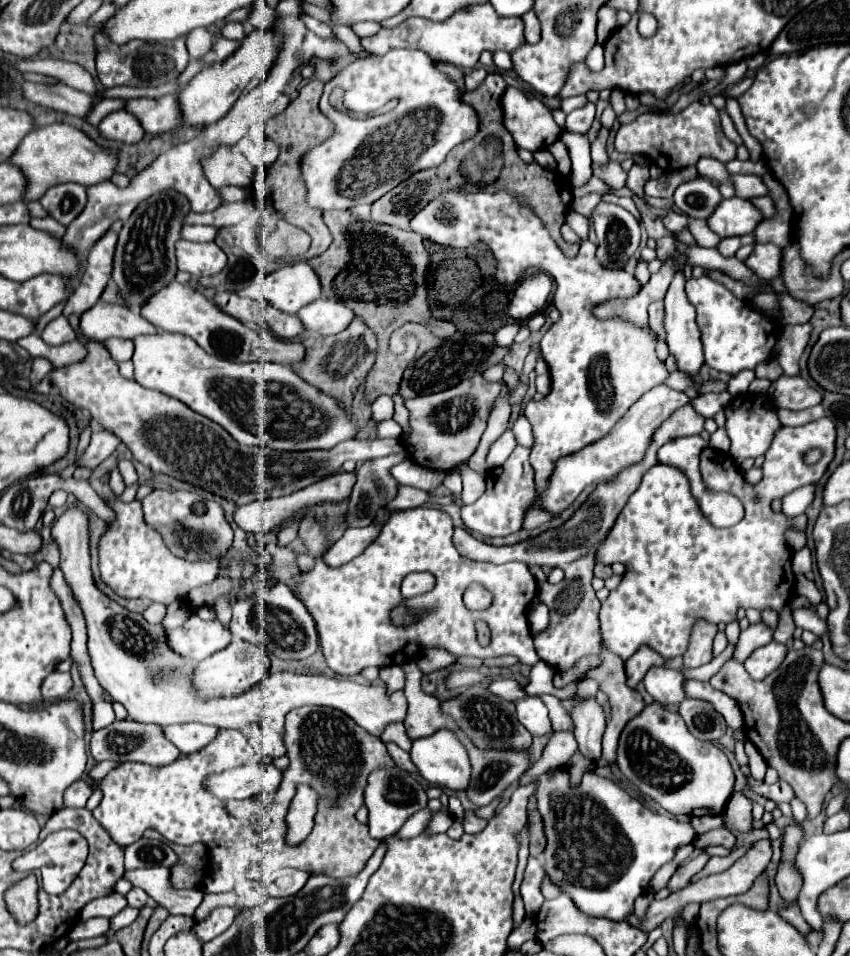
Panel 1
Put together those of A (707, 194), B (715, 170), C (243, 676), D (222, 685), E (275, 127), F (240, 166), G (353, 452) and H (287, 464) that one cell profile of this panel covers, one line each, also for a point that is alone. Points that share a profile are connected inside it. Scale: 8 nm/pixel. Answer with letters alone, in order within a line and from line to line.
A
B
C D
E
F
G H

